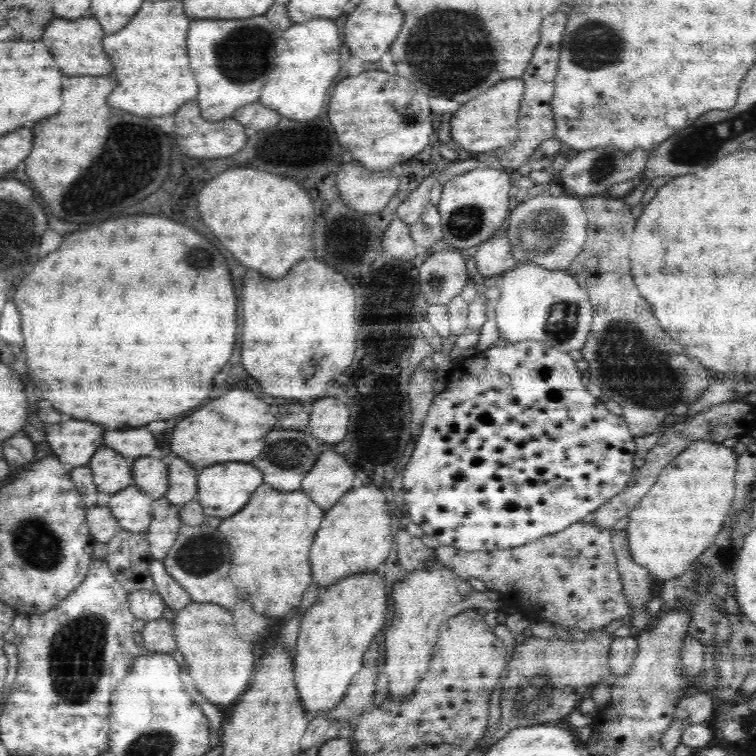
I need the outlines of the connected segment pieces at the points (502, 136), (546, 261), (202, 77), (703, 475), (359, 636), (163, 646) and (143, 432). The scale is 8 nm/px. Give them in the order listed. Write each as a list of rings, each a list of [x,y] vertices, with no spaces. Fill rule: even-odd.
[[[522,78],[504,79],[488,88],[484,94],[476,96],[462,106],[452,116],[452,139],[454,144],[470,153],[486,153],[491,157],[498,147],[513,143],[518,134],[516,122],[524,98]]]
[[[548,191],[513,205],[500,232],[509,238],[516,264],[532,261],[553,271],[566,271],[587,242],[588,219],[582,200],[574,195],[552,196]]]
[[[266,16],[247,19],[194,20],[188,30],[190,64],[200,86],[198,104],[202,118],[218,121],[231,117],[246,104],[256,103],[262,86],[276,66],[276,42],[280,31]]]
[[[695,440],[676,458],[672,458],[646,497],[630,512],[626,533],[632,559],[645,566],[654,581],[662,583],[682,576],[713,546],[716,534],[722,530],[731,514],[738,456],[731,443]]]
[[[362,572],[346,576],[324,589],[318,602],[302,617],[292,655],[296,688],[309,715],[324,715],[340,704],[352,678],[363,667],[364,652],[388,624],[388,601],[385,577],[376,572]]]
[[[164,618],[146,622],[138,640],[145,646],[147,653],[172,653],[177,650],[173,624]]]
[[[138,428],[138,430],[126,430],[126,432],[106,432],[106,444],[116,448],[118,452],[126,456],[150,456],[156,448],[156,440],[150,430]]]

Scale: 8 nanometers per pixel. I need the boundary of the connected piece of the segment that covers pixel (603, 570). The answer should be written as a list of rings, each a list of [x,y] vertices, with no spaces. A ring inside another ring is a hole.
[[[579,521],[555,535],[545,536],[520,547],[494,552],[466,552],[442,545],[435,550],[435,556],[440,564],[464,580],[479,578],[484,581],[487,590],[520,594],[522,598],[529,599],[532,608],[539,611],[541,619],[554,626],[562,626],[568,631],[576,629],[588,632],[600,630],[615,620],[627,621],[631,616],[610,534],[610,529]]]

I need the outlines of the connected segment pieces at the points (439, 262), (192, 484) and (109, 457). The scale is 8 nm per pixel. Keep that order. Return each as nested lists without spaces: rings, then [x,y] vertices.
[[[453,247],[427,254],[418,274],[422,295],[427,300],[426,306],[447,306],[452,297],[462,291],[470,282],[466,261],[467,258]]]
[[[176,458],[172,464],[168,465],[169,488],[165,498],[178,507],[196,499],[197,473],[198,470],[188,462],[184,462],[182,458]]]
[[[112,448],[98,450],[90,462],[90,468],[99,492],[114,495],[124,488],[136,486],[132,464]]]

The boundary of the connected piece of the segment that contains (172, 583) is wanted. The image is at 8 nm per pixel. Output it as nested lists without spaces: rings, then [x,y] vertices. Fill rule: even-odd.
[[[153,559],[149,564],[149,571],[154,579],[157,592],[170,609],[177,612],[193,601],[188,591],[168,574],[163,561]]]

